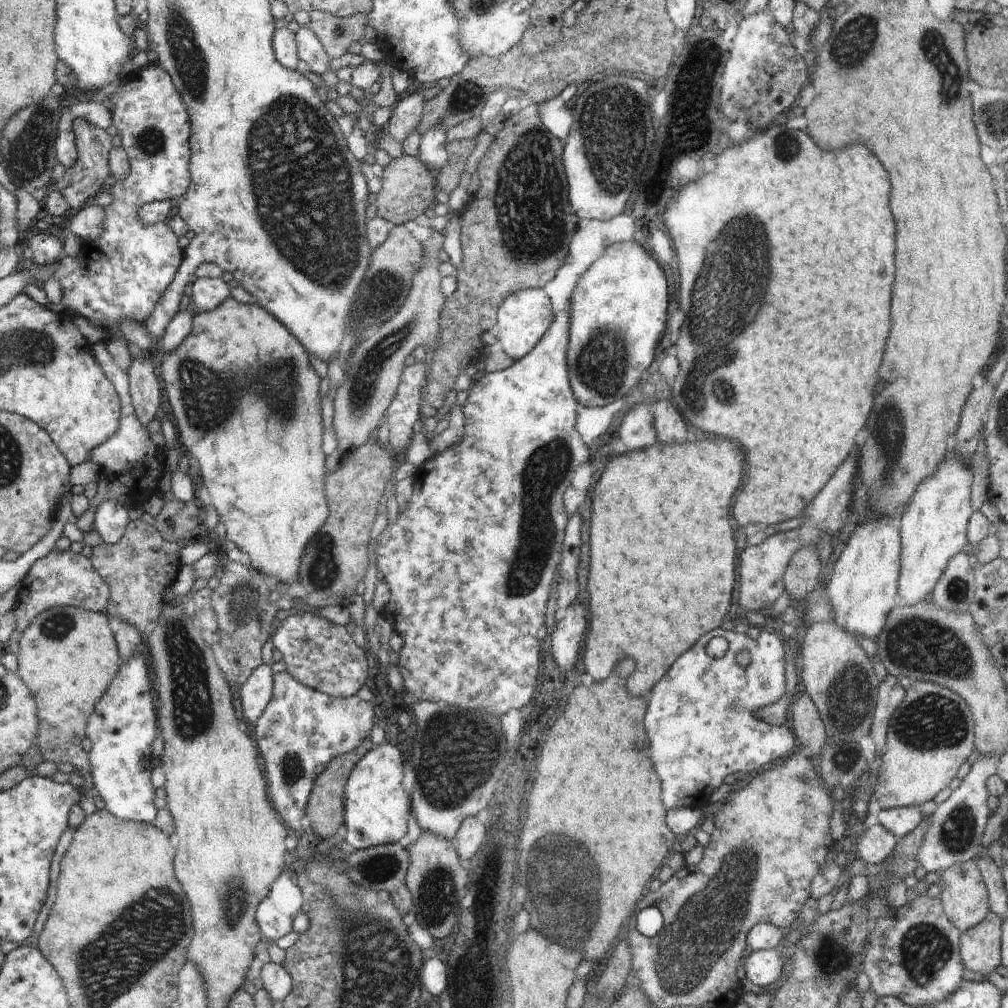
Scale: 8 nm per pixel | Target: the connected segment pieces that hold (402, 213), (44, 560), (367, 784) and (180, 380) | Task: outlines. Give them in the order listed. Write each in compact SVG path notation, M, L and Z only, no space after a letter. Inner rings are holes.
M404 154L402 158L392 159L383 170L381 177L382 188L376 193L375 205L378 208L377 216L391 222L393 225L404 225L410 220L426 214L428 208L436 203L437 191L434 173L426 169L416 158Z
M70 548L65 551L52 551L34 562L17 586L17 600L12 608L15 616L15 629L23 633L32 618L52 607L78 607L97 613L106 613L108 603L109 586L102 580L89 558L82 553L74 553Z
M391 743L371 748L357 763L345 784L344 822L345 840L356 850L391 845L407 833L411 802L402 787L404 760L400 750Z
M231 296L226 300L222 301L222 304L219 304L216 308L210 309L209 311L198 311L193 316L192 328L190 329L189 335L182 341L182 344L178 345L178 348L175 348L172 352L160 352L158 354L158 360L162 362L162 367L160 368L161 374L160 377L162 381L164 381L164 388L166 389L166 398L168 398L168 402L170 402L170 406L172 406L172 414L174 414L174 420L176 420L176 430L177 430L177 438L178 443L182 445L184 448L186 455L190 457L190 459L199 464L199 468L201 470L201 479L203 479L204 486L206 486L206 490L208 490L208 494L210 494L212 508L216 509L222 524L226 527L226 533L224 536L224 544L226 546L237 546L242 550L247 559L247 563L250 564L253 568L257 568L262 574L272 576L272 578L276 578L278 580L278 584L292 584L299 580L298 569L300 566L300 561L304 551L306 550L306 544L310 542L312 536L322 528L322 525L325 523L325 520L329 515L329 508L327 505L327 498L325 496L325 476L327 474L326 468L324 468L324 454L322 454L322 436L324 436L324 430L322 430L322 414L320 414L320 380L321 378L318 376L314 368L312 368L312 364L310 364L310 358L308 358L308 354L306 354L306 350L300 346L300 342L296 340L296 336L292 336L292 332L290 332L289 328L286 328L279 320L276 320L274 316L270 316L266 310L262 310L260 306L256 306L256 304L242 304L242 302L238 302L234 300ZM240 390L242 392L250 392L250 390L256 390L258 392L258 396L262 398L262 402L266 404L264 408L260 408L258 406L258 402L256 402L256 406L254 406L254 400L252 402L248 402L248 400L244 400L242 396L240 396ZM234 420L238 420L240 422L240 428L244 430L244 434L240 434L240 440L234 440Z

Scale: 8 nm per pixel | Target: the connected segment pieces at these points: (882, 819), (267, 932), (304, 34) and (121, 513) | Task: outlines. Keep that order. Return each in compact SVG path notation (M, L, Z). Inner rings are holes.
M922 806L898 807L893 809L881 809L879 814L871 819L880 823L888 832L903 837L919 825L922 817Z
M268 896L258 905L255 917L265 938L265 943L275 943L282 936L292 932L292 919L282 914Z
M307 26L300 27L297 34L295 34L295 41L299 59L308 64L310 71L323 75L329 70L332 59L324 50L318 37Z
M106 500L96 511L94 530L98 531L104 543L113 545L124 536L130 521L127 504Z

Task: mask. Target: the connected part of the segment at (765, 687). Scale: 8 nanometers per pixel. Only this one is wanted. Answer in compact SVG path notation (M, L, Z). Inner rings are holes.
M712 630L704 634L694 648L682 654L674 666L664 674L664 678L652 688L648 712L644 726L650 738L650 760L662 782L662 800L666 810L680 807L703 809L719 793L724 785L723 778L728 774L744 775L753 770L760 771L762 766L790 756L794 752L796 739L786 725L774 725L756 719L752 712L766 704L772 704L784 696L786 650L782 641L774 634L760 630L757 640L744 633ZM716 634L726 638L729 648L721 659L710 658L706 654L706 644ZM740 650L748 650L752 662L746 669L736 665L734 657Z

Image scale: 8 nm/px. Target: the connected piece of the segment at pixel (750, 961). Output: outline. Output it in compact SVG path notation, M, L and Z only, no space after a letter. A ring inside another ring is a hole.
M780 948L749 951L742 960L746 971L746 985L756 990L765 990L782 975L783 962Z

